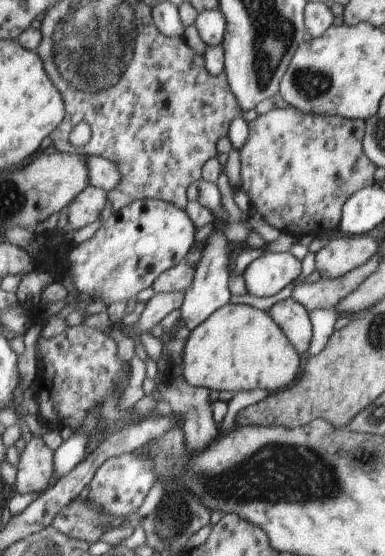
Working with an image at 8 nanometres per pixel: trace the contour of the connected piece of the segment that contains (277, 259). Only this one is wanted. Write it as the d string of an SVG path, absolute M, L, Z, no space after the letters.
M289 251L265 253L255 259L243 273L247 293L270 297L285 289L302 272L302 261Z

